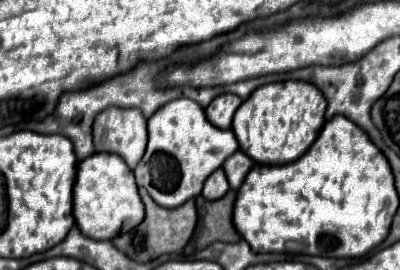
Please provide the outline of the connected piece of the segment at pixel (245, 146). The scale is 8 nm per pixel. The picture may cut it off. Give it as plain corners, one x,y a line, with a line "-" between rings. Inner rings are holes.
304,80
274,82
256,88
248,100
236,110
232,130
240,144
240,150
254,158
256,164
288,164
298,160
318,138
324,126
326,98
322,92

